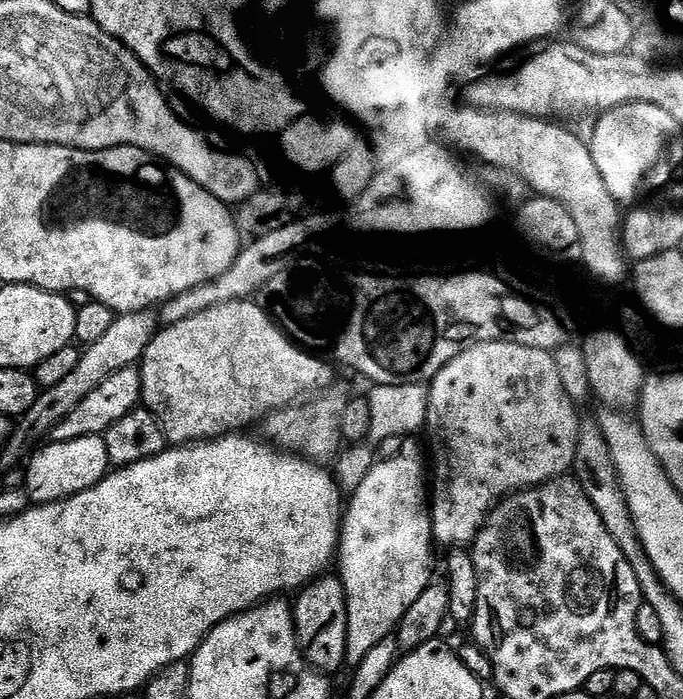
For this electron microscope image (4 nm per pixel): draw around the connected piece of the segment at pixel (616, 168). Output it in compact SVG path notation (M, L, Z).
M635 100L626 104L617 104L605 109L588 138L588 148L606 186L610 189L614 200L621 206L633 205L640 192L637 190L642 174L648 166L657 160L666 146L662 140L666 138L666 120L662 118L662 107L645 100Z

